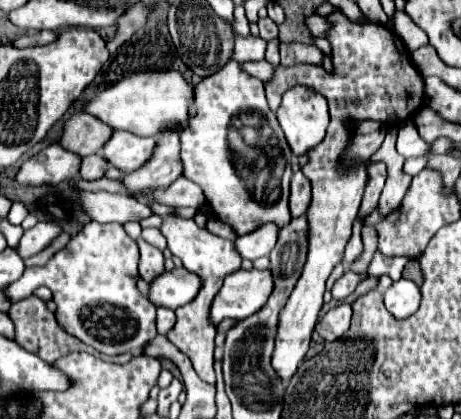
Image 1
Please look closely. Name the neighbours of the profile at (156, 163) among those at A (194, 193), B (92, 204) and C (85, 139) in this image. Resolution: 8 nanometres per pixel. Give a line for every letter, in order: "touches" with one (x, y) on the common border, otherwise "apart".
A: touches (161, 188)
B: touches (132, 194)
C: apart

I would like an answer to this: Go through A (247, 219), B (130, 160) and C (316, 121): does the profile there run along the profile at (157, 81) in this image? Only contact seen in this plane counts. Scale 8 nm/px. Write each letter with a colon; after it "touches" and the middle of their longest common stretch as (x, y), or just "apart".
A: touches (193, 93)
B: touches (133, 133)
C: apart

